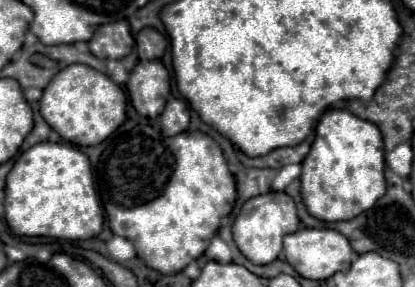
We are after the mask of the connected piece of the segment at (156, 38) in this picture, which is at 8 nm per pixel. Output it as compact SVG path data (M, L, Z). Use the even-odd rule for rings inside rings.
M144 28L144 30L136 36L136 40L138 40L138 48L146 52L146 58L148 58L148 60L160 58L162 52L164 52L164 48L166 48L166 44L168 44L166 38L164 38L160 32L156 32L154 28Z

